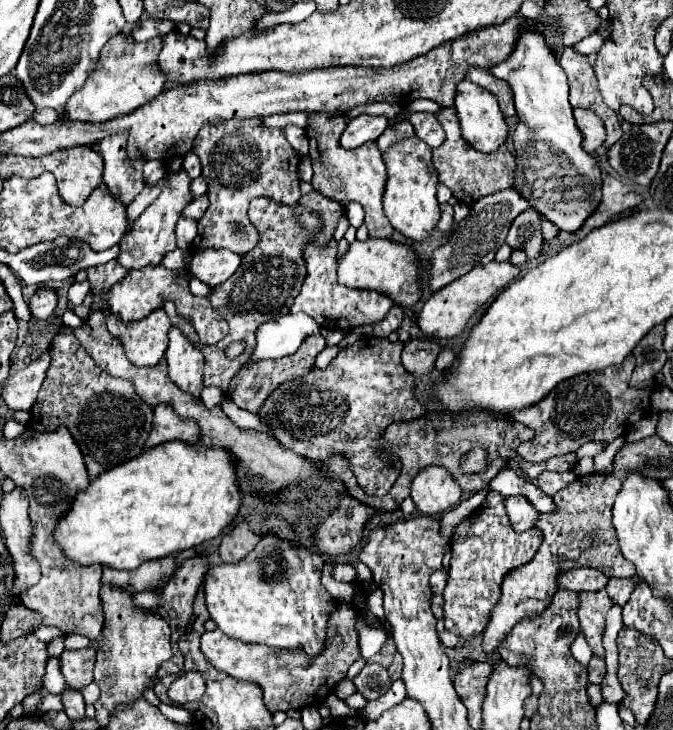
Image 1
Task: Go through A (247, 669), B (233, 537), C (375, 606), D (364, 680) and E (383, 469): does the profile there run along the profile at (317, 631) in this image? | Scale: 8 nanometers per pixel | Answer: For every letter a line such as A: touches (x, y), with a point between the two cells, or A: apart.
A: touches (273, 647)
B: touches (245, 557)
C: apart
D: apart
E: apart

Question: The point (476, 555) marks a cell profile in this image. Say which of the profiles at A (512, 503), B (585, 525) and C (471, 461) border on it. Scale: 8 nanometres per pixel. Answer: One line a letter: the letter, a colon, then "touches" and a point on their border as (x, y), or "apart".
A: touches (510, 520)
B: touches (511, 571)
C: apart

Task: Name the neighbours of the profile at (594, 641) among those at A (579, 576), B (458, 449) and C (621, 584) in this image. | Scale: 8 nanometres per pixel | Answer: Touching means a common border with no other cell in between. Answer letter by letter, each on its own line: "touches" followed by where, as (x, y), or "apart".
A: touches (591, 591)
B: apart
C: touches (609, 596)

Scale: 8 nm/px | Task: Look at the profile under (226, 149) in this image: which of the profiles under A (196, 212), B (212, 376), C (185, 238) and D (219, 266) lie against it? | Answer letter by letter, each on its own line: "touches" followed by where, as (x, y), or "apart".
A: touches (207, 207)
B: touches (252, 223)
C: touches (196, 236)
D: touches (219, 248)

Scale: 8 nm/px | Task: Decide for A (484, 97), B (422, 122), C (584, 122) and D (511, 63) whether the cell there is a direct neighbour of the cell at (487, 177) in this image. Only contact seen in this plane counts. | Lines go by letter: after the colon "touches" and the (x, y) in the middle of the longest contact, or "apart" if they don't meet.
A: touches (468, 141)
B: touches (443, 130)
C: apart
D: touches (516, 169)

